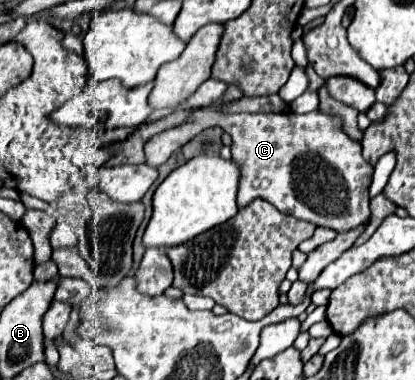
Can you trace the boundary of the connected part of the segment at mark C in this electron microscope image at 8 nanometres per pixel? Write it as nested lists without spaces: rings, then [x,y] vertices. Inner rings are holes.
[[[229,87],[229,91],[225,93],[225,99],[221,99],[219,103],[193,113],[193,117],[179,127],[173,127],[169,131],[153,135],[145,143],[145,163],[151,167],[159,167],[179,147],[185,145],[185,137],[195,137],[203,129],[219,126],[233,137],[233,145],[231,145],[233,161],[237,163],[239,173],[241,173],[239,191],[237,191],[239,209],[247,207],[253,199],[265,199],[271,205],[275,205],[281,213],[289,213],[289,215],[309,221],[317,227],[331,227],[335,231],[347,231],[349,227],[357,227],[367,221],[367,217],[369,217],[369,185],[371,185],[371,177],[373,177],[373,167],[369,163],[365,163],[365,159],[361,155],[361,143],[351,139],[347,133],[343,133],[339,117],[331,117],[331,115],[325,115],[319,111],[313,111],[307,115],[297,115],[297,113],[225,115],[225,113],[219,113],[219,105],[223,101],[235,101],[239,97],[243,97],[239,87]]]

